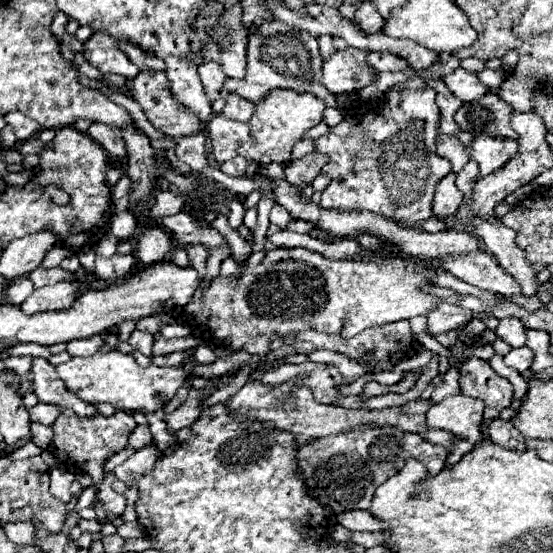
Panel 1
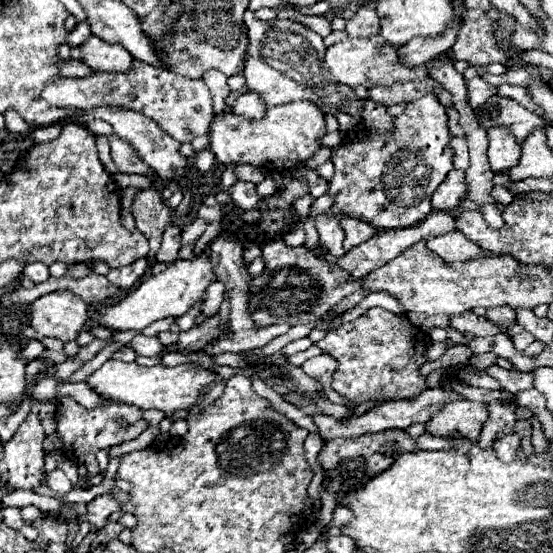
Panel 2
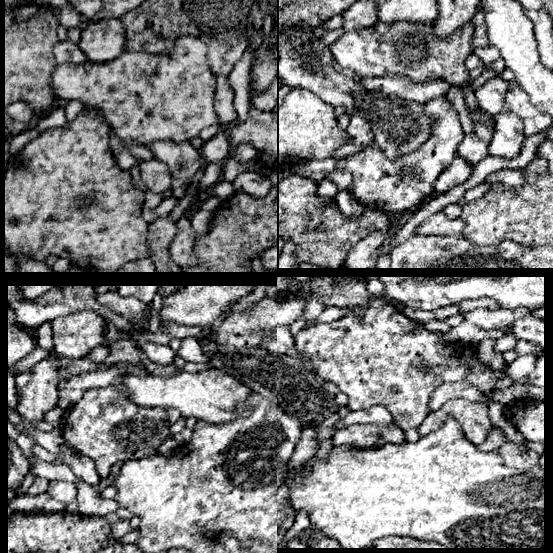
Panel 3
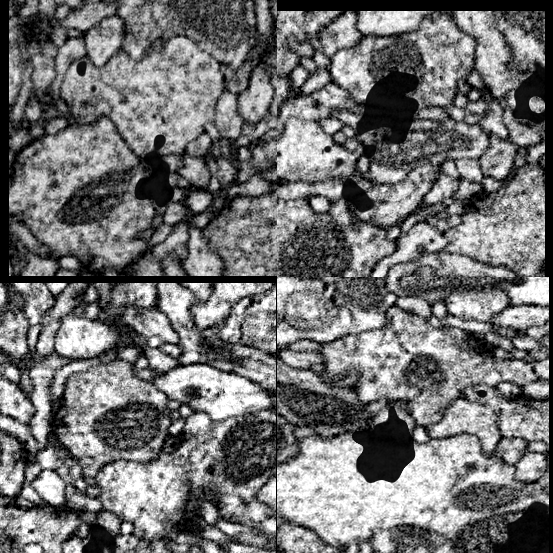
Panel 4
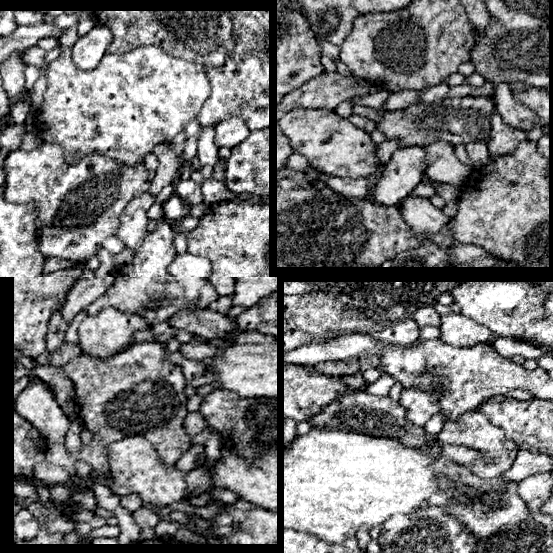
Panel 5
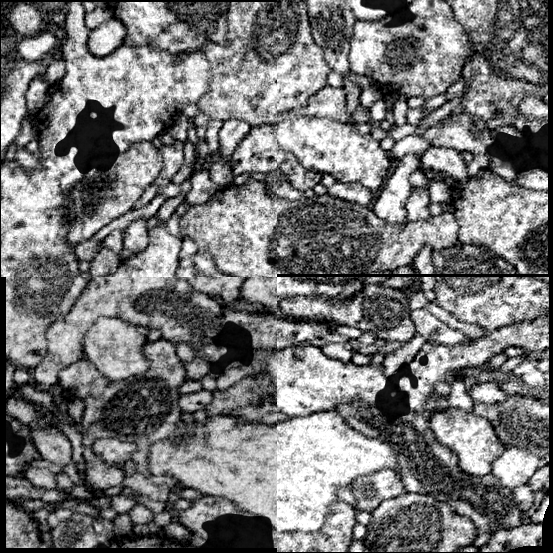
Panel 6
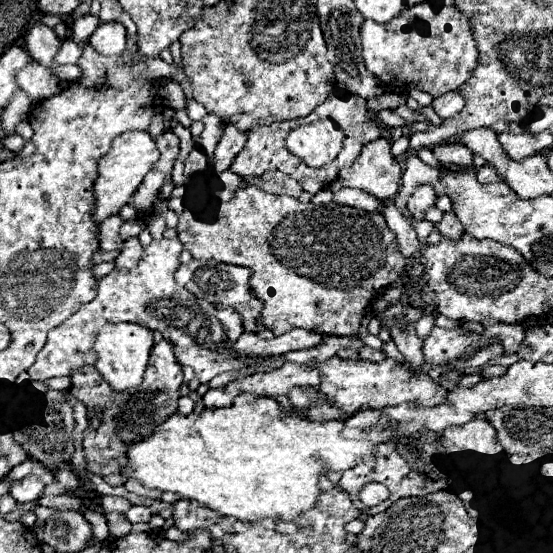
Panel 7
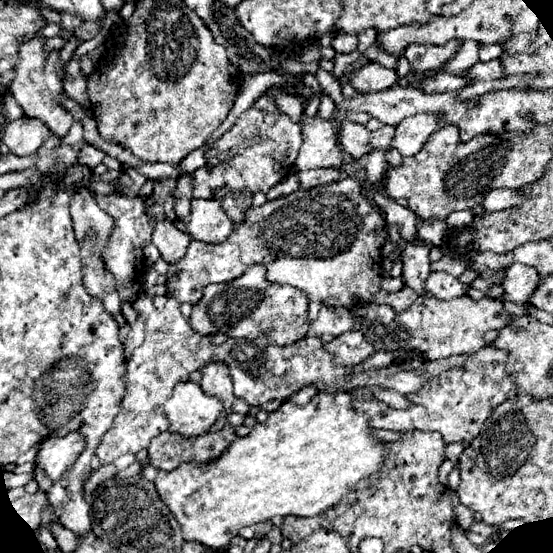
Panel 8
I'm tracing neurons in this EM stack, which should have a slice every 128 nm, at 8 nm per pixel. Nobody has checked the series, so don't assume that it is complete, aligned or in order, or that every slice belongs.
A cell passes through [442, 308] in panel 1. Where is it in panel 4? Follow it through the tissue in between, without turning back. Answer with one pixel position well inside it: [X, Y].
[521, 318]

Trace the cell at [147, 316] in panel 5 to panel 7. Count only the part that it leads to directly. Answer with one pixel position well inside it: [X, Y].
[147, 295]

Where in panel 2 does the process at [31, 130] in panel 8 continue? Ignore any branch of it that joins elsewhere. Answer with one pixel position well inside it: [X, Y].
[99, 56]

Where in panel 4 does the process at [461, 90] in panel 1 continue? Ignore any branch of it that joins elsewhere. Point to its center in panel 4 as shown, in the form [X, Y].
[492, 122]

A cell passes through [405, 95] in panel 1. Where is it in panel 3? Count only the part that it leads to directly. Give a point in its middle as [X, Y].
[394, 187]

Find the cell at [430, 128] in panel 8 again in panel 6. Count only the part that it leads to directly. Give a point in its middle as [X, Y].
[319, 246]

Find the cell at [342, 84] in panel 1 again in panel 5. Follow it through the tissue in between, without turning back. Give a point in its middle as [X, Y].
[415, 48]

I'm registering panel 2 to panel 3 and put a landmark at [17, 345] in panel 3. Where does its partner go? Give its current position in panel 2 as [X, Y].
[10, 336]

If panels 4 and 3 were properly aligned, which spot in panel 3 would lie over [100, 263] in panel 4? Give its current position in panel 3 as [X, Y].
[96, 259]

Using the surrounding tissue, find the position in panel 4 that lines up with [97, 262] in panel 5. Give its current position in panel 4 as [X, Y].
[114, 250]

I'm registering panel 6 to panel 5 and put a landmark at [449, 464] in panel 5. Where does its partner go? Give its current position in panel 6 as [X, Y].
[437, 457]

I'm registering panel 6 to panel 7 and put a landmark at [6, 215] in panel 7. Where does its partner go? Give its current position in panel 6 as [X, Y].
[7, 217]

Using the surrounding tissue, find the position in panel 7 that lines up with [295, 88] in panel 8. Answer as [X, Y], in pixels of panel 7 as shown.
[378, 117]

